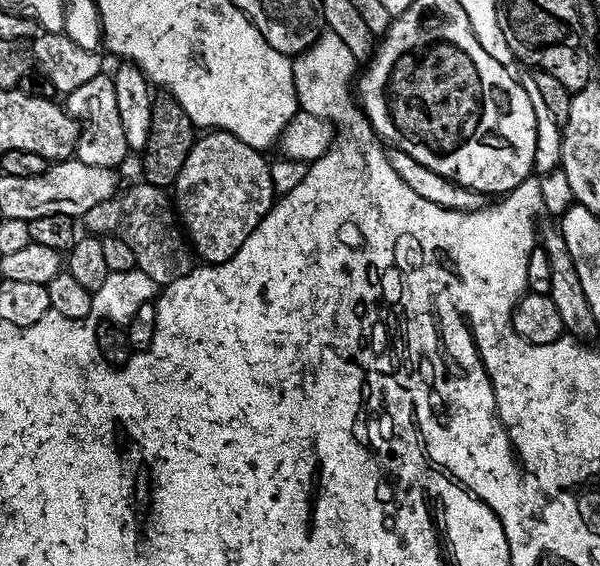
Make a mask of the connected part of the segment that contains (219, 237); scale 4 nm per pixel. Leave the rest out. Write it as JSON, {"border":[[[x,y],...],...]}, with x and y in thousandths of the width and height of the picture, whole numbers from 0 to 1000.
{"border":[[[342,231],[320,254],[288,325],[287,350],[315,429],[338,465],[368,466],[387,456],[458,359],[457,314],[438,276],[382,231]]]}

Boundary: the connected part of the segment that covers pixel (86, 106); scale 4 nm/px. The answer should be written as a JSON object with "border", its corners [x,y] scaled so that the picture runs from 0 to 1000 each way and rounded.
{"border":[[[168,131],[150,138],[150,145],[130,152],[130,159],[112,164],[110,189],[133,223],[133,242],[127,247],[125,281],[143,286],[143,293],[170,293],[198,299],[198,290],[217,274],[210,237],[203,237],[203,214],[197,208],[197,173],[190,173],[190,145],[185,133]]]}

